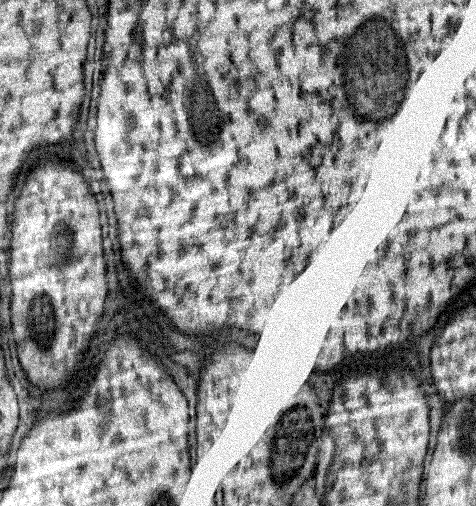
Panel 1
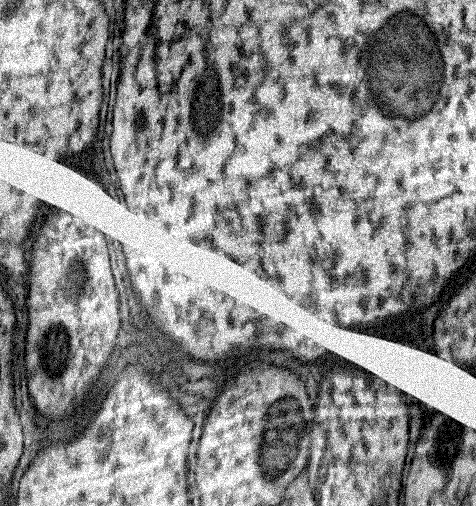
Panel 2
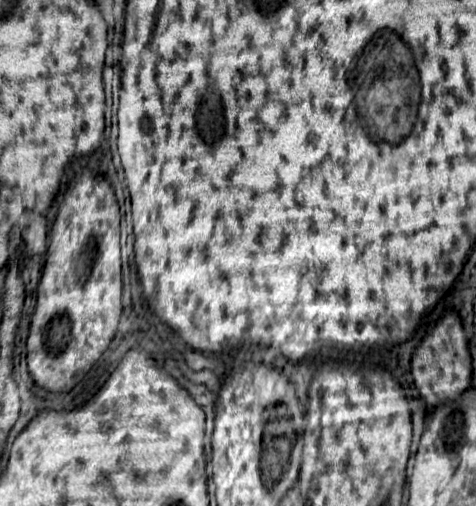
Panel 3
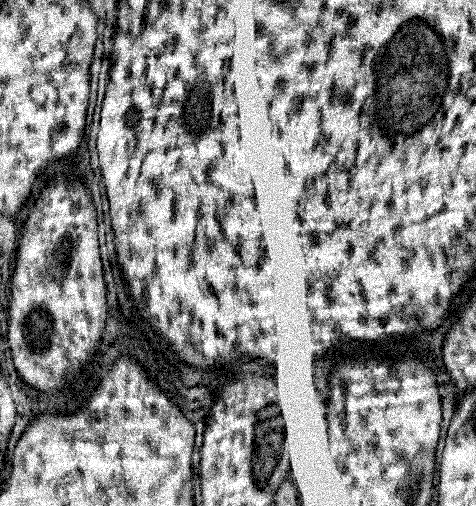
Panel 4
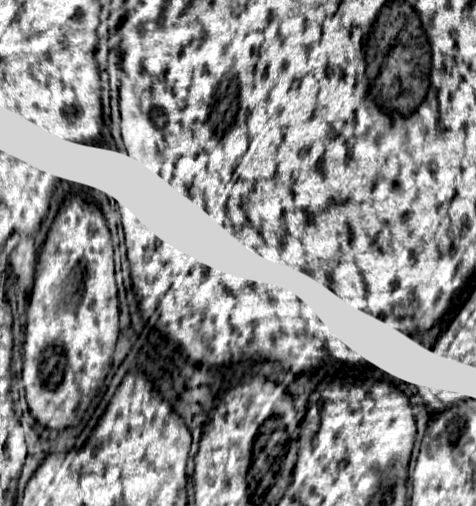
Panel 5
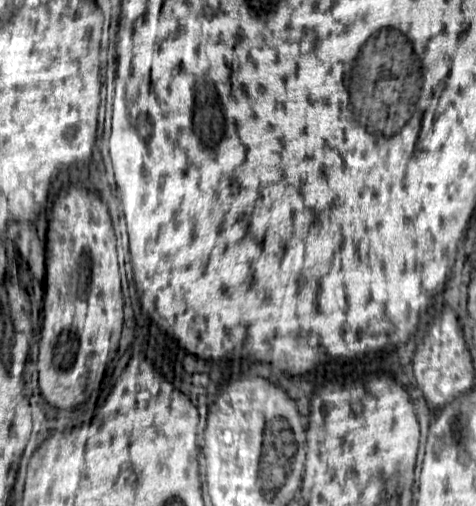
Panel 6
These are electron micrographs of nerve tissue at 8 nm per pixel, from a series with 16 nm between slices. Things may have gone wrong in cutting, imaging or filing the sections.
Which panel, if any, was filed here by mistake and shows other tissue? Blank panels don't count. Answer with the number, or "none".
none

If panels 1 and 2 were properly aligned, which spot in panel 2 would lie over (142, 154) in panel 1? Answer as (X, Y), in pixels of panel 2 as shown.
(146, 152)

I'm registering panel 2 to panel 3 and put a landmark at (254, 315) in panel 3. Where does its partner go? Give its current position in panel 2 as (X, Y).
(263, 325)

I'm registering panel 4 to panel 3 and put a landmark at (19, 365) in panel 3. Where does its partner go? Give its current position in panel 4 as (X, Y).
(5, 361)

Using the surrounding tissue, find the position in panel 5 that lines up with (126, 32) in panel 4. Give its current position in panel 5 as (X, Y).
(135, 25)

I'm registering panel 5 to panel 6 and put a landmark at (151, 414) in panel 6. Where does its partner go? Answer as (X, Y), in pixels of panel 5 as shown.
(144, 446)

